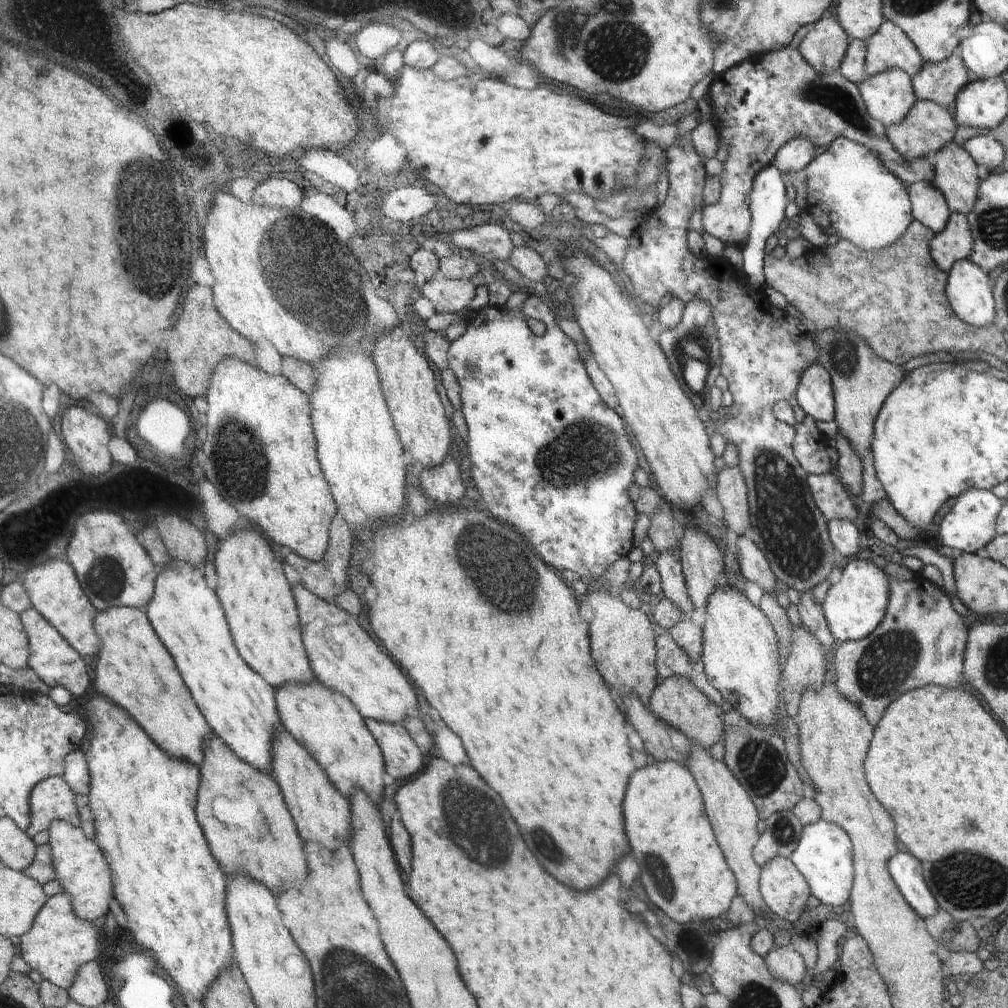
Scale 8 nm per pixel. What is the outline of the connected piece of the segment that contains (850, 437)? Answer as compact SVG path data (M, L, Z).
M838 328L838 330L816 331L814 342L818 346L818 360L832 374L834 397L836 398L836 422L840 434L848 440L852 450L862 457L873 444L877 417L884 407L885 400L893 393L894 388L910 374L904 367L884 360L874 352L870 344L856 330Z

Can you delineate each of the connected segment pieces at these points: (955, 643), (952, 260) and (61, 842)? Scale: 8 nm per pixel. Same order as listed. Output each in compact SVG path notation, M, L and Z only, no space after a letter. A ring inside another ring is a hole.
M884 574L890 584L889 607L881 625L865 639L836 644L829 655L838 688L848 700L862 708L874 727L880 723L890 704L912 690L936 684L956 688L969 640L968 630L958 612L954 612L944 590L918 574L916 600L914 579L903 580Z
M952 214L945 231L934 236L929 248L938 268L947 274L958 261L969 259L973 254L974 240L968 216Z
M58 819L48 828L50 847L53 849L54 868L57 869L57 880L74 900L74 912L87 922L96 922L108 912L112 900L113 872L106 860L105 853L96 842L90 842L81 826L73 826Z

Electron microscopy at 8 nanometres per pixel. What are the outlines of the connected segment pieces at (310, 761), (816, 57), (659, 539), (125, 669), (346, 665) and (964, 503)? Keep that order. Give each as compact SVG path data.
M283 726L273 736L271 773L281 787L282 796L286 796L286 804L290 804L290 812L294 812L294 820L298 820L298 832L302 832L304 840L318 840L334 848L338 840L348 838L352 826L348 798L330 780L321 764Z
M830 16L814 23L814 28L804 36L798 46L798 52L818 75L826 74L839 70L849 50L850 41L840 22Z
M664 499L663 503L652 516L648 537L652 540L656 554L666 552L667 550L679 546L679 528L678 523L672 515L670 504Z
M113 606L106 610L100 611L96 619L93 622L94 628L97 631L98 638L101 640L101 650L98 653L98 662L96 662L95 674L96 674L96 690L98 693L105 694L110 700L118 700L118 704L126 712L133 716L133 719L141 725L141 727L151 736L152 740L156 744L162 744L162 748L166 748L168 752L176 754L176 756L188 756L194 760L194 764L200 766L202 762L202 754L200 754L200 744L205 744L205 736L209 735L212 731L208 725L208 721L205 719L205 715L201 712L201 709L197 707L196 701L193 699L192 693L189 691L188 685L184 681L184 677L181 675L180 670L177 668L177 663L173 659L173 655L169 652L164 645L164 642L157 635L156 629L153 627L153 623L149 620L148 613L144 608L140 607L127 607L127 606Z
M302 584L293 588L301 611L301 630L314 678L347 696L366 720L401 724L414 712L416 694L402 670L380 650L362 626L336 603L327 601Z
M970 488L964 495L957 497L952 510L944 516L934 535L934 539L959 553L978 553L995 538L996 522L1004 502L997 498L991 490Z

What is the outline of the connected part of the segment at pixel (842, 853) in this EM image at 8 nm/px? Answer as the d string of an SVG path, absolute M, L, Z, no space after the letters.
M819 819L812 824L806 824L801 832L800 843L796 851L790 856L794 865L801 870L802 876L813 889L814 897L822 904L832 906L838 910L847 903L853 890L853 842L844 829L832 822Z

